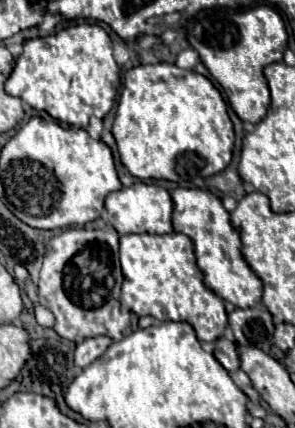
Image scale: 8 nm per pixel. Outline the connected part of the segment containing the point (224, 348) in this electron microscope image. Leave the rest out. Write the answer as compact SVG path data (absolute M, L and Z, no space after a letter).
M219 338L215 342L215 350L213 356L229 370L229 372L237 372L239 370L239 350L237 344L227 340L227 338Z

